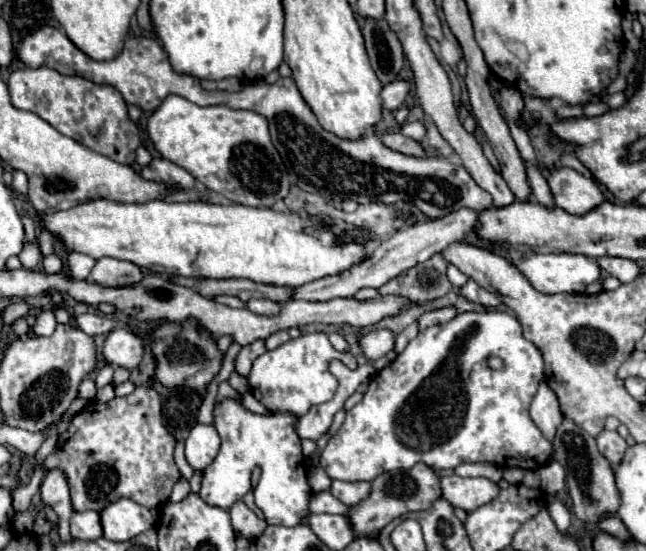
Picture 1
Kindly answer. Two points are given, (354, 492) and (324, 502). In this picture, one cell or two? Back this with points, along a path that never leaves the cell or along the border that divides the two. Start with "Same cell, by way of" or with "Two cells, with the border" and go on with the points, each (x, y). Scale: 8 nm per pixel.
Two cells, with the border (330, 490), (334, 497), (337, 497), (340, 501), (342, 501), (342, 503), (345, 503), (347, 506), (350, 506), (351, 508)

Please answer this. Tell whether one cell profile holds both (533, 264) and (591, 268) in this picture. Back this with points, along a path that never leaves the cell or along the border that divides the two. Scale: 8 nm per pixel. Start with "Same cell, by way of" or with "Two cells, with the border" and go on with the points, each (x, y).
Same cell, by way of (564, 273)

